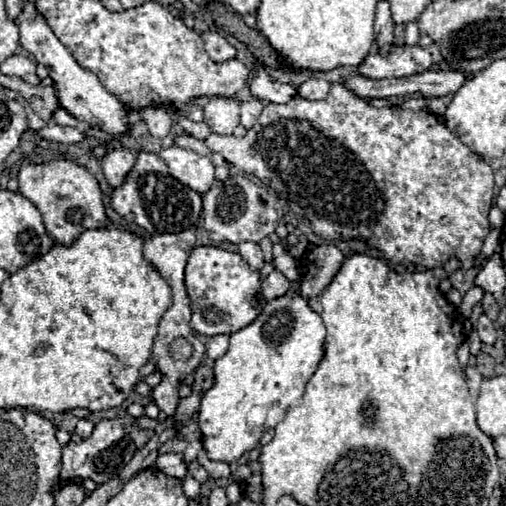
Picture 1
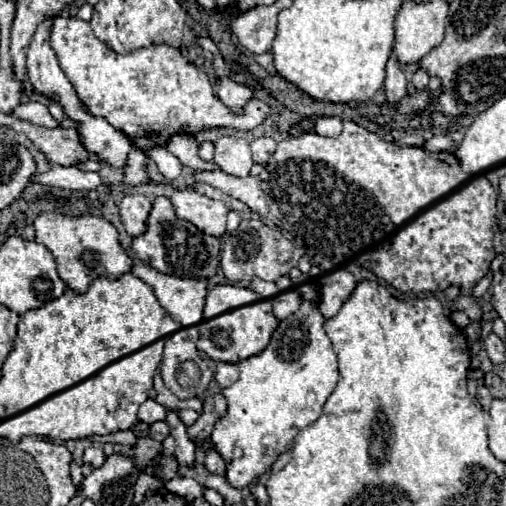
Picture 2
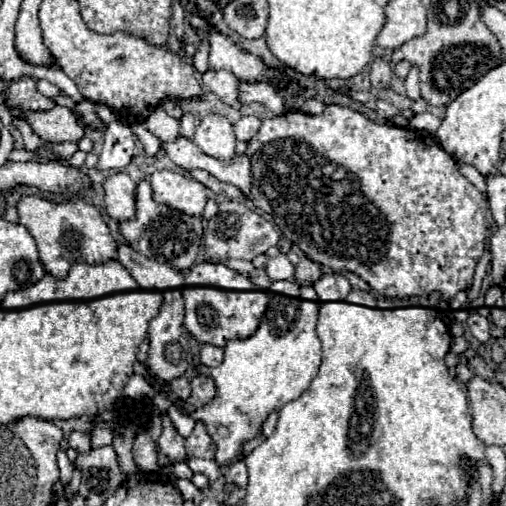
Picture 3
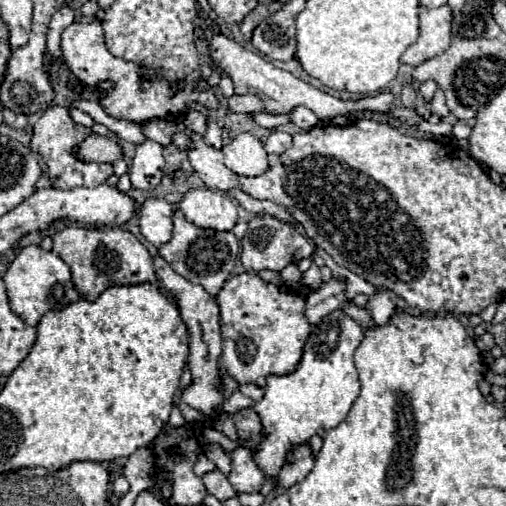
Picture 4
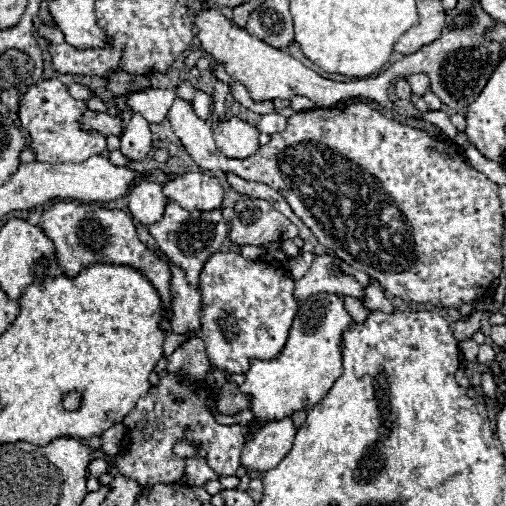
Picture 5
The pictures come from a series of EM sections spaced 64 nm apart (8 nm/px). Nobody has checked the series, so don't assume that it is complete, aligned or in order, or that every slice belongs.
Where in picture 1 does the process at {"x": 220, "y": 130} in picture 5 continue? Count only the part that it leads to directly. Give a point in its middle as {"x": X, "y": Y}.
{"x": 222, "y": 115}

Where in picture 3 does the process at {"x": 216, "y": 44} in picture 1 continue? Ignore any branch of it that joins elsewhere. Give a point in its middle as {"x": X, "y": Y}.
{"x": 220, "y": 83}

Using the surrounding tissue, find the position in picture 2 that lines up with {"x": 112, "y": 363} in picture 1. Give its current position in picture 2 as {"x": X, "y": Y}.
{"x": 120, "y": 388}

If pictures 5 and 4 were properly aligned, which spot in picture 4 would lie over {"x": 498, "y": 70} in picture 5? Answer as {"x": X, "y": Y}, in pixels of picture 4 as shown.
{"x": 505, "y": 80}

